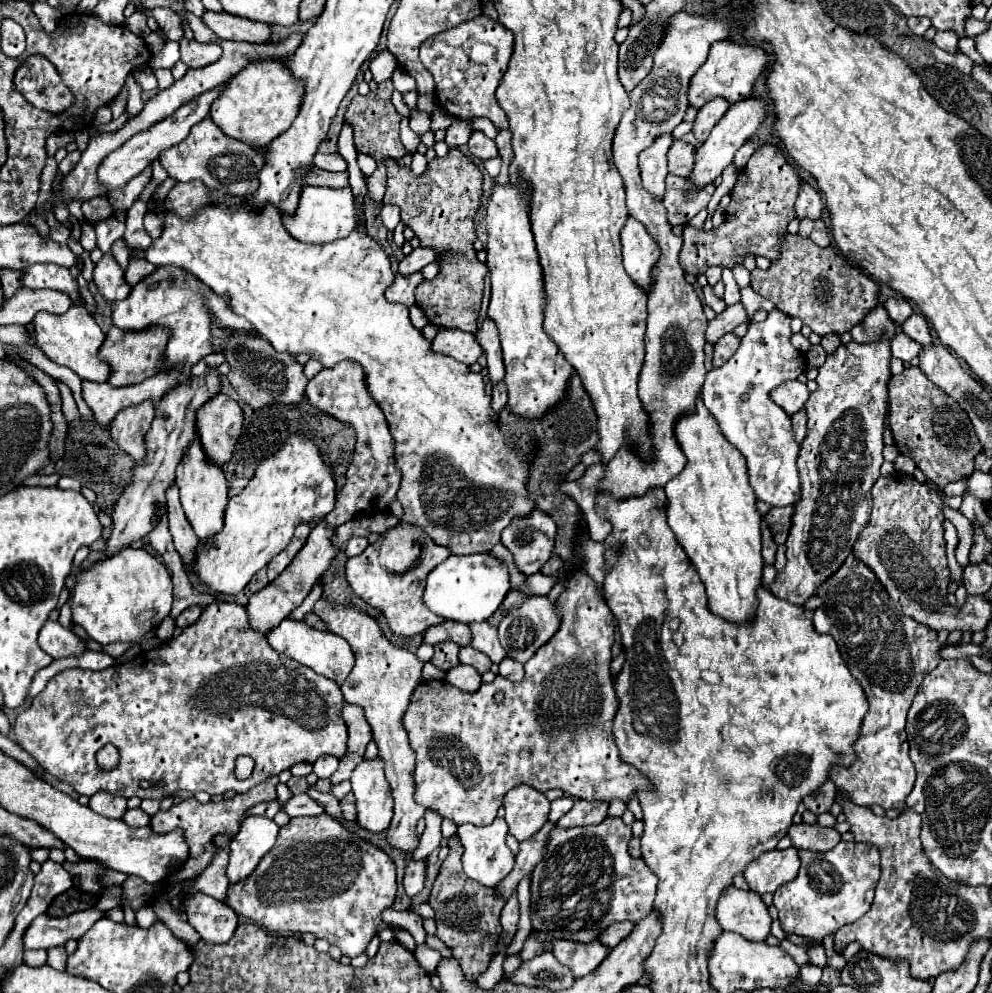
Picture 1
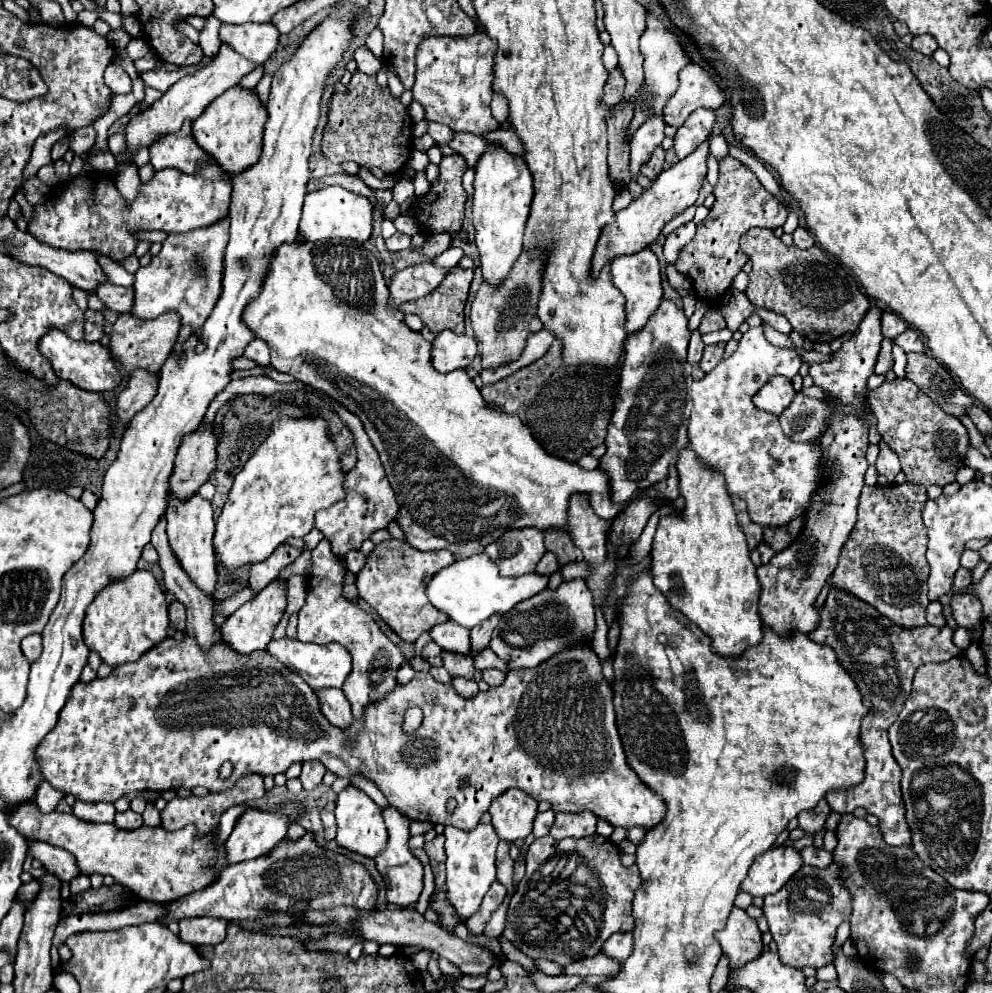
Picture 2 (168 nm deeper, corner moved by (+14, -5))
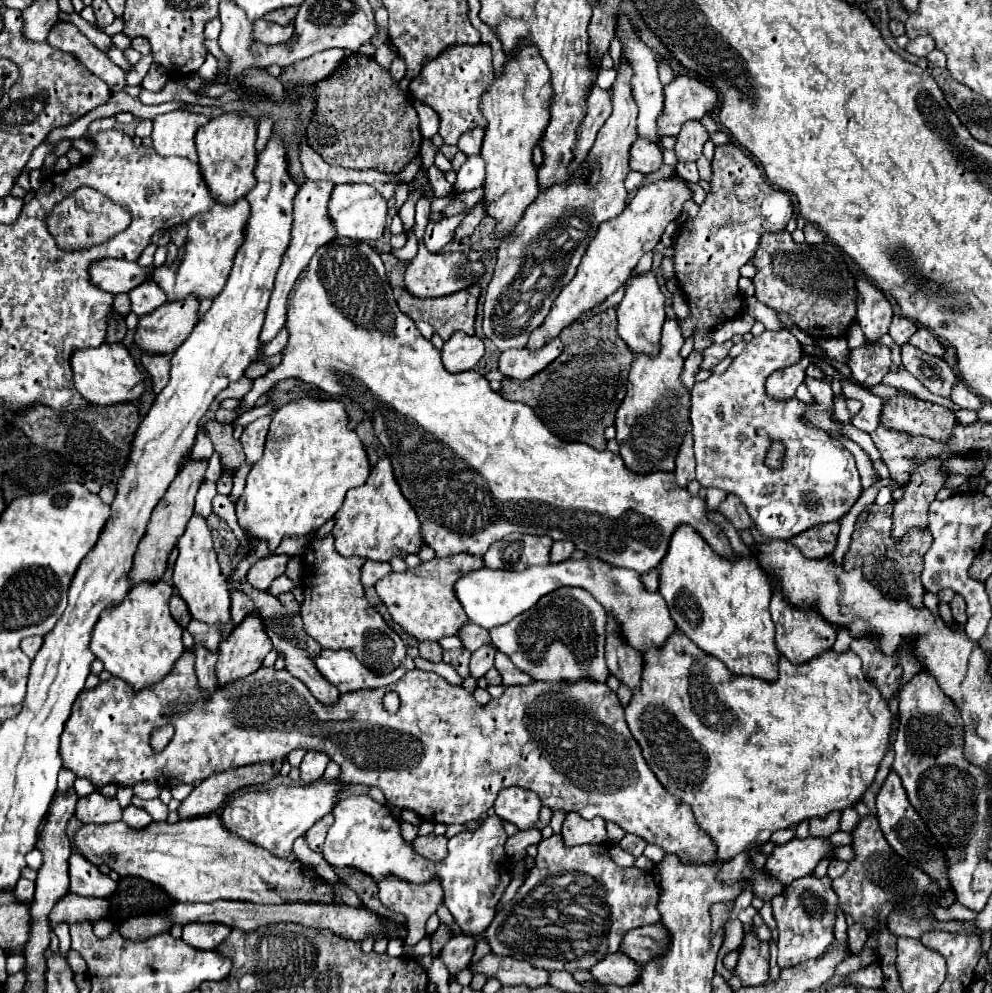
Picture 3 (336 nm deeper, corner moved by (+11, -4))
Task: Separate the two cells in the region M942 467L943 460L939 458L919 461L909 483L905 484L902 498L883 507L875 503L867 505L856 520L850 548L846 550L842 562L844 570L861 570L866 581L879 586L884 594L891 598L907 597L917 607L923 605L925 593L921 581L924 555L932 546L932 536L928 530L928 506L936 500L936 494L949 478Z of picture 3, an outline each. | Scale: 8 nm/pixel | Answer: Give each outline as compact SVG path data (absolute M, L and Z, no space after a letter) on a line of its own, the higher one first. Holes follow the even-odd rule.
M932 457L919 461L913 469L904 496L895 501L892 512L891 538L900 542L909 530L926 530L928 506L936 500L949 474L942 470L943 460Z
M895 501L883 507L872 503L867 505L857 518L854 525L854 533L846 553L842 567L844 570L859 569L864 573L866 581L879 586L884 594L891 598L907 597L913 606L923 605L925 588L921 581L924 555L932 546L932 536L928 529L909 530L900 542L894 542L891 538L892 512Z

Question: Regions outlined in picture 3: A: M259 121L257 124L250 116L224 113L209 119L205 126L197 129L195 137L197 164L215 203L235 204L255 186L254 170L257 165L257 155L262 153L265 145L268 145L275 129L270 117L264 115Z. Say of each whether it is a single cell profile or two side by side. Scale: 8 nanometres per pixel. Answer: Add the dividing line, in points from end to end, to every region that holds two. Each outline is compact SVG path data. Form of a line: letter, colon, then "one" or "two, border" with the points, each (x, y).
A: two, border (258, 124), (253, 143), (257, 154)

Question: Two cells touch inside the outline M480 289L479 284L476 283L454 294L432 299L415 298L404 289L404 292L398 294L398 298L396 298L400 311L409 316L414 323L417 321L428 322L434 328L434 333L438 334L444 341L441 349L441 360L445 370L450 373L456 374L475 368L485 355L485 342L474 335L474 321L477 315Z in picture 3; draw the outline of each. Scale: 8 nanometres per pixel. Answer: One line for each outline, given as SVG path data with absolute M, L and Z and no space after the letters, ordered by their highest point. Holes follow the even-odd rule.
M478 283L460 290L454 294L443 296L439 298L415 298L413 295L404 289L404 292L398 294L396 303L398 303L399 310L404 312L406 316L412 319L415 323L417 321L428 322L434 328L434 333L438 334L440 338L446 342L453 334L459 331L464 331L469 336L474 335L474 321L476 320L476 310L478 306L478 297L481 290Z
M464 331L453 334L441 349L444 368L453 374L475 368L484 355L485 342L477 335L469 336Z

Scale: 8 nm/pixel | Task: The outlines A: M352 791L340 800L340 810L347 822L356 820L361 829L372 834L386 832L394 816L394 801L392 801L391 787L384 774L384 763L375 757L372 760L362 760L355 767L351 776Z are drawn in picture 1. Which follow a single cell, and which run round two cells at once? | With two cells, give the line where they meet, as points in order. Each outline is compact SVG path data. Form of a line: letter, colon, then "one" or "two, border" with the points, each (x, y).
A: two, border (352, 790), (355, 800), (356, 819)

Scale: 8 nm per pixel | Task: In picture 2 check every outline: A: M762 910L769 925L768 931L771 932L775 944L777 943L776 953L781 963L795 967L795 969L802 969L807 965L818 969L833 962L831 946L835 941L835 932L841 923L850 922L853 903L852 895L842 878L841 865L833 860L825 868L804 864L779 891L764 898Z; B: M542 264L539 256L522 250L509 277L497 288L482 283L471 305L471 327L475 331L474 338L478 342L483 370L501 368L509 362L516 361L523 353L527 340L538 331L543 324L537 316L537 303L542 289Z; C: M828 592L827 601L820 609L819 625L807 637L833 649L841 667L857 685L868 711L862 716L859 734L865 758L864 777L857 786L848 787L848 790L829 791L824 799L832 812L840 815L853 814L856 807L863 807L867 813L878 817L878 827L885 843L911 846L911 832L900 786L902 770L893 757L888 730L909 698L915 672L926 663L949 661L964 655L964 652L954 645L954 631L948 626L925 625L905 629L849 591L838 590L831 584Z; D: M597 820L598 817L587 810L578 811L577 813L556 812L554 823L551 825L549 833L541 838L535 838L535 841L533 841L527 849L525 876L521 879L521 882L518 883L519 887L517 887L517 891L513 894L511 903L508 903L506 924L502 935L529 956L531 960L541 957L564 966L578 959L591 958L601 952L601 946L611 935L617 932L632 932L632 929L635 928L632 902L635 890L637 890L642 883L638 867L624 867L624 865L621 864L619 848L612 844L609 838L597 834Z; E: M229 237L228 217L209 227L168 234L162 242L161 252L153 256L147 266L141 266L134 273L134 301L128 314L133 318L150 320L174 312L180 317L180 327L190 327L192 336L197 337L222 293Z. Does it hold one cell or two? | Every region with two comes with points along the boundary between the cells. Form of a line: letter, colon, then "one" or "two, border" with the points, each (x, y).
A: one
B: one
C: one
D: two, border (596, 832), (587, 836), (564, 838), (555, 838), (548, 834)
E: one

